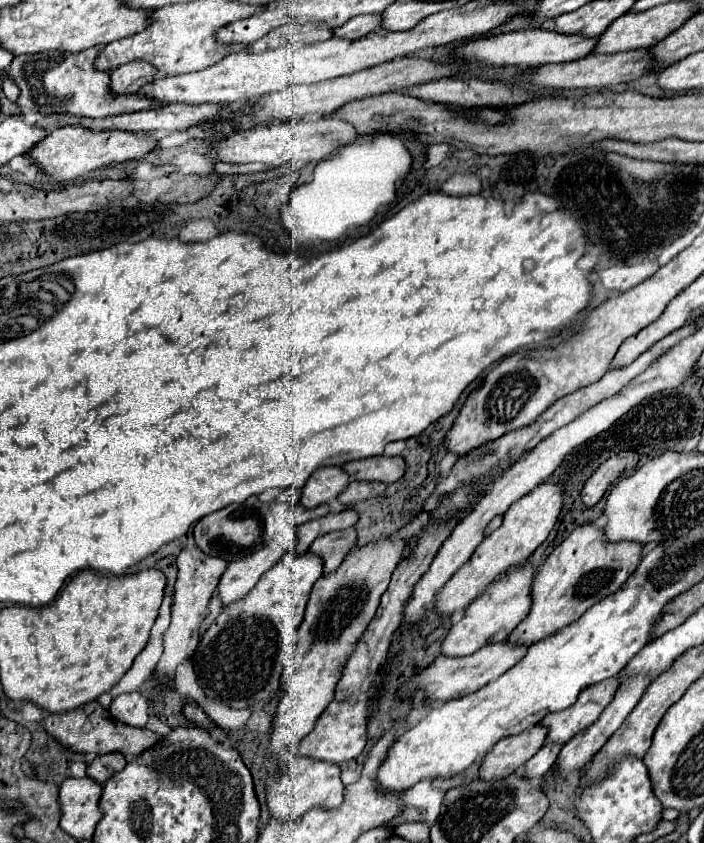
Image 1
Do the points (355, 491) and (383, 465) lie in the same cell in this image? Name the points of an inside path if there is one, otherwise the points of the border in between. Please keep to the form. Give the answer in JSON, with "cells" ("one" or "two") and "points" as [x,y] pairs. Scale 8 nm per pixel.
{"cells":"two","points":[[351,481],[374,481],[383,482],[387,485]]}

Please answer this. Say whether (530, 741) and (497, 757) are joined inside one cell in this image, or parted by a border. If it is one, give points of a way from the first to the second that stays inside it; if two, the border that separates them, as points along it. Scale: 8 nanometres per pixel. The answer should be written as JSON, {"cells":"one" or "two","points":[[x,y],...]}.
{"cells":"one","points":[[517,758]]}

